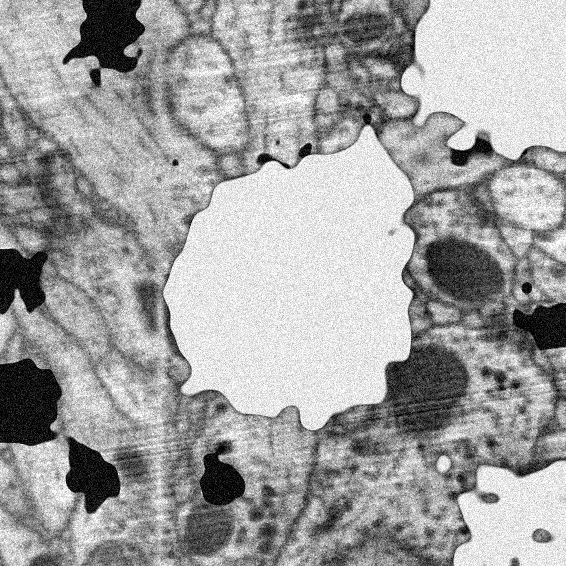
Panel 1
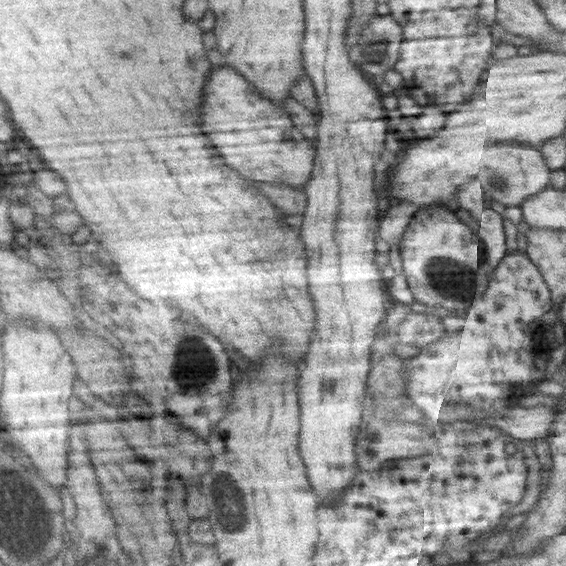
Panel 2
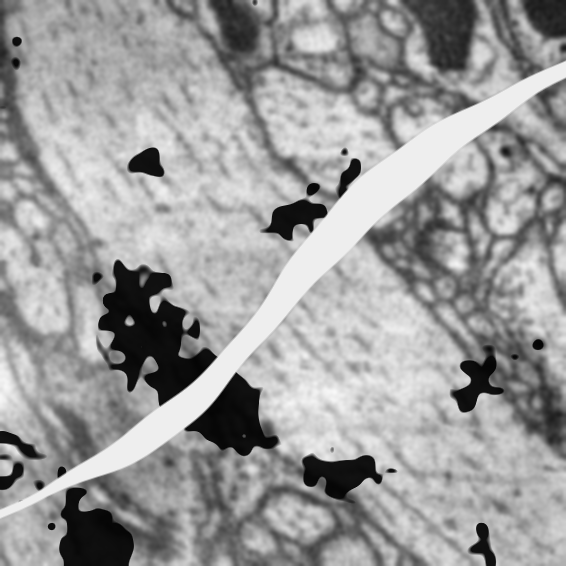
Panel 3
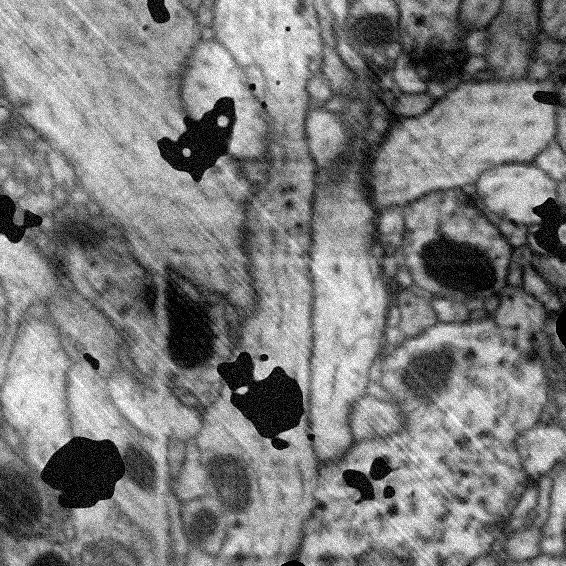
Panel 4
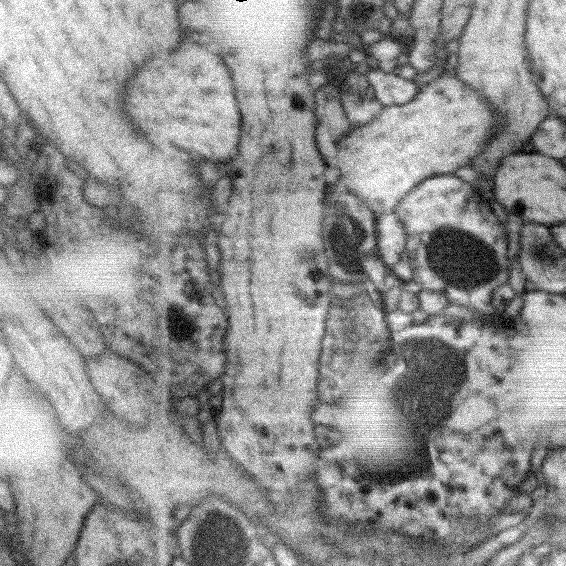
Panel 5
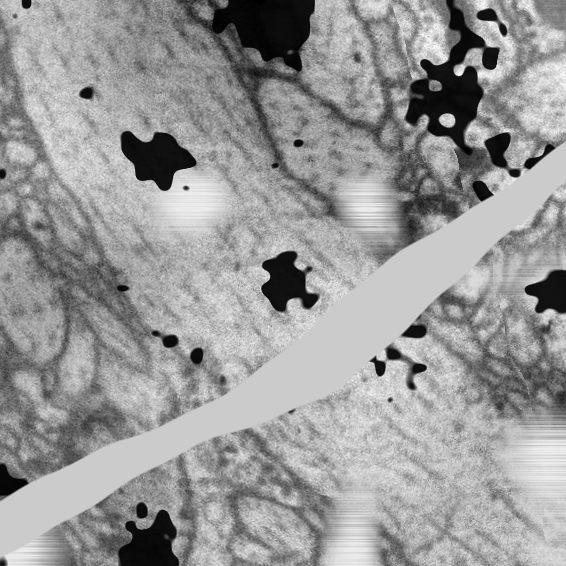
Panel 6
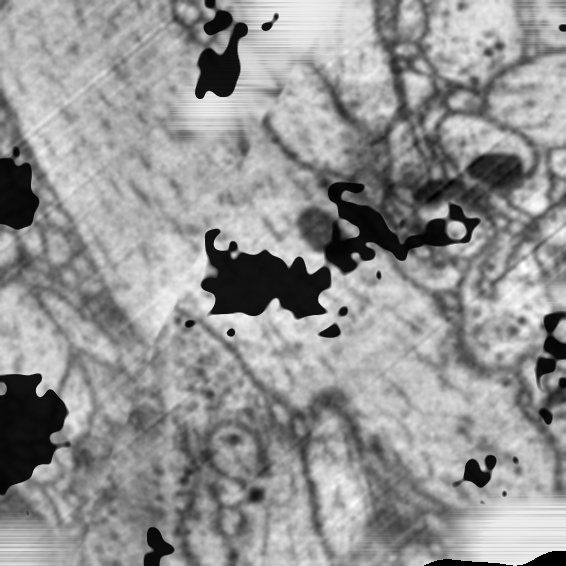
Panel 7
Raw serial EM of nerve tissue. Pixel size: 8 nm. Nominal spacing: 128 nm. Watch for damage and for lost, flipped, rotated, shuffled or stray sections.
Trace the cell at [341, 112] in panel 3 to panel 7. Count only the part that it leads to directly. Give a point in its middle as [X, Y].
[309, 120]

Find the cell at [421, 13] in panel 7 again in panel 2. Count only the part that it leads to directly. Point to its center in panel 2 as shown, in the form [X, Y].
[380, 44]

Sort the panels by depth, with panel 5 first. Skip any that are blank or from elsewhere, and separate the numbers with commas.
5, 1, 4, 2, 7, 6, 3

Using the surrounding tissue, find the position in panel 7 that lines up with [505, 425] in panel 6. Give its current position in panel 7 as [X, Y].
[498, 377]

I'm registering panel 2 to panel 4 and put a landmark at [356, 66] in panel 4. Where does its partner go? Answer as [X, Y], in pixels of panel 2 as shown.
[354, 83]

